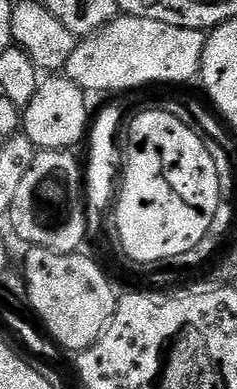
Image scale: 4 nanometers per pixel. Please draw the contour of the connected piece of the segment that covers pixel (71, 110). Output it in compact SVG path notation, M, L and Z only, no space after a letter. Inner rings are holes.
M55 74L40 83L37 94L33 94L33 102L21 112L22 135L34 142L36 149L49 152L75 150L79 143L84 143L89 132L89 116L87 120L88 93L84 92L77 82L68 80L66 75Z

